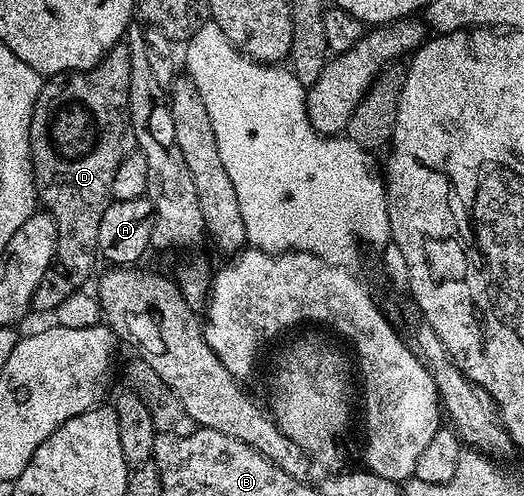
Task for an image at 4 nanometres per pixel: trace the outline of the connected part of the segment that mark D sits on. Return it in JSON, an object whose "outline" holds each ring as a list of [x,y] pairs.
{"outline":[[[120,41],[99,64],[88,71],[66,71],[63,75],[52,75],[44,82],[41,92],[41,119],[43,115],[43,135],[39,129],[31,133],[31,160],[35,174],[35,194],[38,202],[55,219],[59,244],[55,250],[53,266],[41,277],[37,293],[31,302],[37,312],[54,313],[57,305],[65,301],[74,291],[82,291],[88,285],[87,278],[95,267],[99,242],[97,233],[101,229],[101,217],[113,202],[111,186],[119,175],[123,158],[135,147],[135,135],[131,131],[131,114],[127,106],[127,86],[129,85],[129,49]]]}

